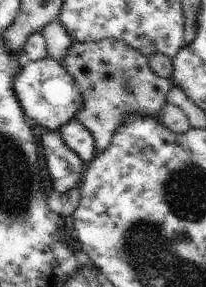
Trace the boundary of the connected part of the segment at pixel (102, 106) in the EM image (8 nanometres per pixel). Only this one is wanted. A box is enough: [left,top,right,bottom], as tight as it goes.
[63,39,173,154]

